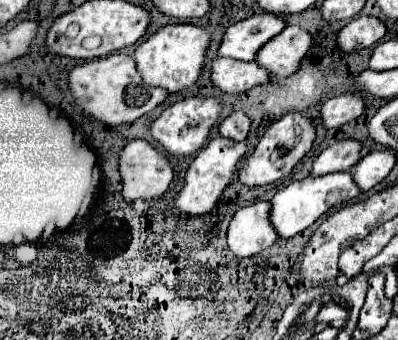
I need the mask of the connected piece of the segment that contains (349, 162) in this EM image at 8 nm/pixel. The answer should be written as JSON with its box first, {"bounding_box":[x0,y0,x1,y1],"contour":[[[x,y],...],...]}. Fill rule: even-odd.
{"bounding_box":[311,139,361,177],"contour":[[[353,139],[333,143],[317,155],[311,167],[311,175],[321,177],[335,171],[349,171],[359,161],[359,151],[361,151],[361,145]]]}

